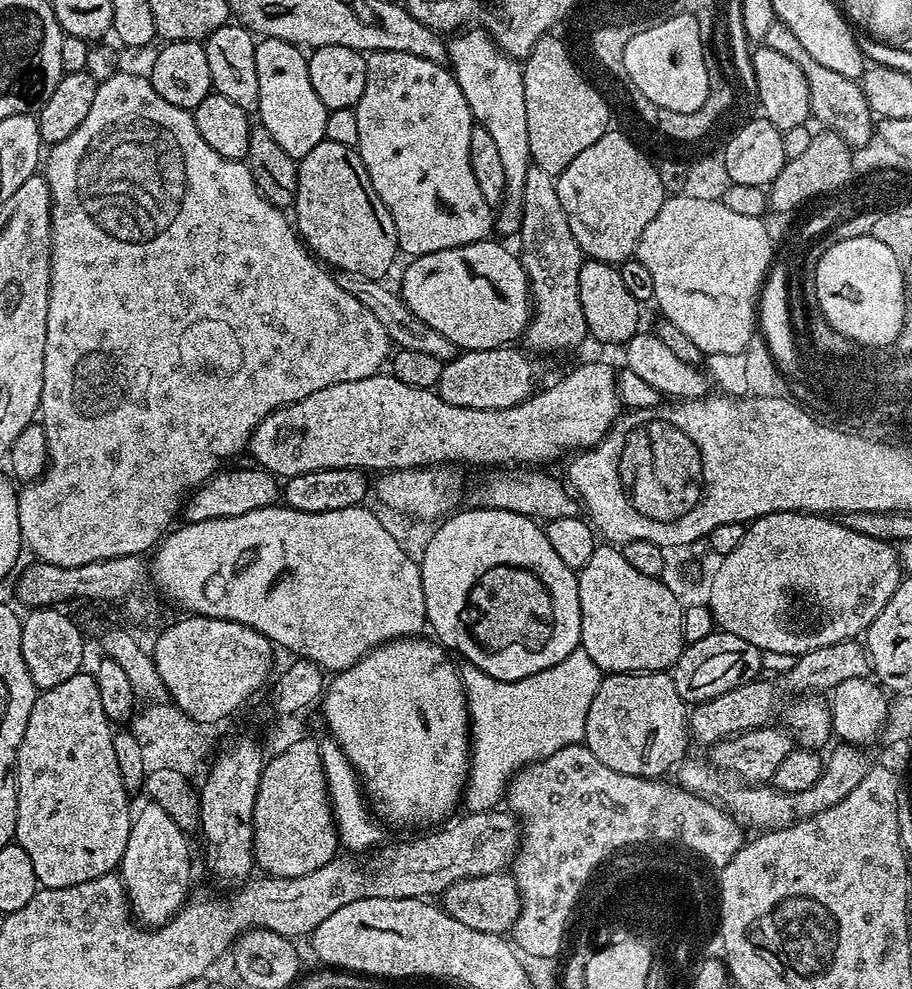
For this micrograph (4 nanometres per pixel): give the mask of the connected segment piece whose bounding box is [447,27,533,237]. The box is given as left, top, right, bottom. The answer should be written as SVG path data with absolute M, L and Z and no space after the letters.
M476 28L447 41L448 64L466 98L466 106L470 106L473 121L490 134L500 155L502 170L506 173L504 198L494 216L495 231L501 232L501 237L515 237L522 226L522 190L526 186L526 170L533 166L530 133L526 126L524 69L513 57L507 56L487 32Z

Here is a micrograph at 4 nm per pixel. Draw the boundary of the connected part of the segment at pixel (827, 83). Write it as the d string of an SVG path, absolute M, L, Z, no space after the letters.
M774 20L762 44L763 47L770 50L778 50L778 54L790 58L790 62L794 62L800 67L806 78L812 116L820 119L824 123L821 125L825 129L837 132L839 136L843 137L849 147L853 149L863 147L864 140L868 138L868 123L874 117L872 107L866 102L866 94L862 90L859 80L846 78L846 74L837 74L835 70L826 70L826 66L822 66L822 62L810 58L806 46L802 46L802 42L798 42L798 38L794 38L790 26L786 26L781 20Z

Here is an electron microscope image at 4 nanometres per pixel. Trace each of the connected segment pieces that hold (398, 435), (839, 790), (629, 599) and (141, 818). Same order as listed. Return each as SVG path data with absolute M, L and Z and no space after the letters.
M580 364L577 368L572 368L561 380L553 382L549 388L541 387L539 391L523 400L521 404L515 404L509 408L499 408L498 410L486 410L485 408L471 408L470 406L450 406L431 387L416 387L400 382L398 378L391 374L377 374L370 378L358 378L358 382L338 382L334 386L326 386L326 390L318 390L318 394L310 394L298 402L287 405L287 407L274 410L254 430L250 441L250 453L259 467L272 472L277 478L287 478L306 474L310 470L326 470L327 468L358 468L369 470L399 470L401 468L426 468L429 466L442 466L447 462L458 460L464 464L492 464L488 466L508 466L513 460L516 466L538 466L542 460L556 460L559 456L567 457L586 448L595 448L604 435L612 429L622 412L622 405L619 395L616 392L617 369L611 368L608 364Z
M845 742L837 744L837 748L824 760L822 778L818 778L818 782L814 782L810 790L783 792L771 783L736 786L740 788L732 788L724 796L723 803L727 811L735 816L740 824L756 828L752 830L771 830L796 824L799 820L816 816L822 810L842 802L842 798L846 798L846 794L850 794L850 790L854 790L854 786L858 786L862 778L866 778L870 761L863 747Z
M597 546L594 554L590 554L590 562L586 562L586 566L578 572L578 602L582 618L580 647L594 658L601 673L668 672L684 653L685 607L670 592L663 579L634 570L619 547Z
M148 802L145 808L135 813L130 826L130 838L126 838L126 850L120 859L118 875L124 881L124 889L128 891L128 903L131 907L133 917L143 927L151 930L160 928L166 922L173 920L184 906L184 901L190 895L192 884L192 852L188 849L189 837L178 826L178 822L174 822L174 818L170 818L170 814L166 814L166 810L162 810L162 806Z

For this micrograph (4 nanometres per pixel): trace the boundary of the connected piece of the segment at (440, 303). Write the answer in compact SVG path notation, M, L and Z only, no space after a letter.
M496 238L479 240L466 246L458 246L450 250L438 250L434 254L418 256L407 261L408 269L400 280L398 291L406 306L426 326L434 326L438 334L450 338L457 349L477 352L491 348L503 348L519 341L524 329L528 327L530 315L530 293L526 270L522 266L519 255L499 244Z

